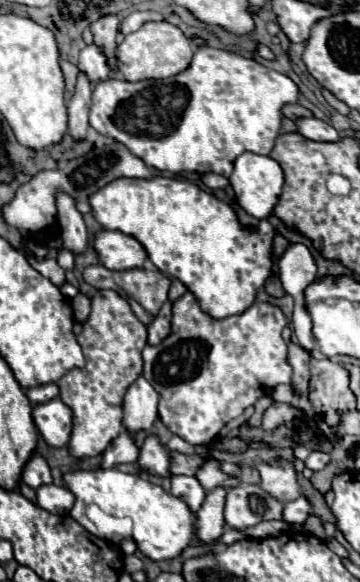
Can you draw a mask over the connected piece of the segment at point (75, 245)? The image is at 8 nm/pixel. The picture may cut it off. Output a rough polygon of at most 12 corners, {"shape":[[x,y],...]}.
{"shape":[[57,196],[63,248],[75,256],[89,250],[89,234],[75,200]]}

